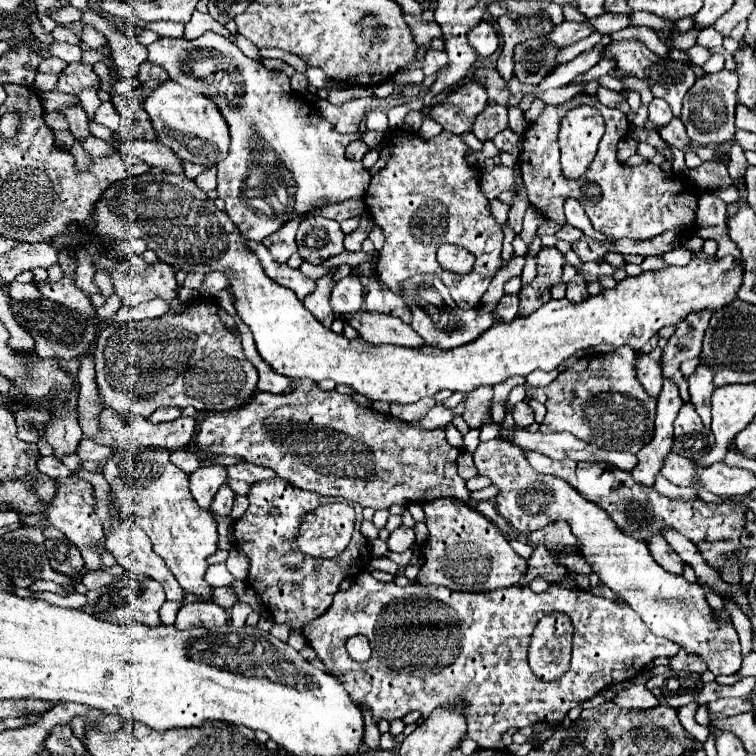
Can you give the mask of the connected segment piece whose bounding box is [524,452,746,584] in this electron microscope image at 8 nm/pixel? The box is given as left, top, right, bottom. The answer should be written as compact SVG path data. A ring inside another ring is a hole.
M524 452L526 460L536 472L542 474L554 474L562 480L566 480L572 488L576 488L586 500L596 502L600 508L604 508L610 518L628 534L632 534L636 540L648 540L652 534L660 532L664 526L672 526L680 534L684 534L688 540L692 540L698 550L704 554L704 560L720 572L720 576L726 582L738 584L740 582L740 566L732 558L732 552L740 548L740 534L746 526L744 518L744 504L738 502L720 502L720 504L708 504L700 498L696 500L670 500L666 496L660 496L654 488L640 486L632 480L630 472L618 470L606 462L576 462L576 460L562 460L556 462L544 454L538 452Z

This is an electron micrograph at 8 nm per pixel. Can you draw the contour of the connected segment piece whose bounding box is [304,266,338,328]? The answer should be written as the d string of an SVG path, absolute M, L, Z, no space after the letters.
M332 266L328 274L320 276L316 280L314 292L310 292L310 296L306 296L306 300L304 300L304 306L326 328L330 328L332 326L332 320L334 320L334 312L330 308L330 292L332 292L332 286L334 286L334 274L336 274L336 270L338 270L338 266Z

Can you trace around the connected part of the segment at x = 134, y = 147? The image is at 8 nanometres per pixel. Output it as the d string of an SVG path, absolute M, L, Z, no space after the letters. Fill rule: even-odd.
M126 140L120 144L118 150L128 152L132 156L138 156L138 158L146 160L146 164L150 164L166 174L176 174L176 176L184 174L184 166L182 166L182 160L178 158L178 154L170 152L170 148L166 148L162 142Z

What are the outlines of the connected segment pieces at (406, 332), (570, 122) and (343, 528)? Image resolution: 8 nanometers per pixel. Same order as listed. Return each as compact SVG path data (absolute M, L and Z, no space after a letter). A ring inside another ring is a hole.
M358 310L352 314L342 314L342 318L370 344L396 344L408 348L420 348L420 344L424 344L410 324L390 314Z
M582 104L566 112L560 120L558 144L562 152L562 170L568 178L578 178L588 170L602 134L604 120L598 108Z
M332 502L306 514L300 524L298 548L308 556L336 558L350 544L354 510L346 502Z

